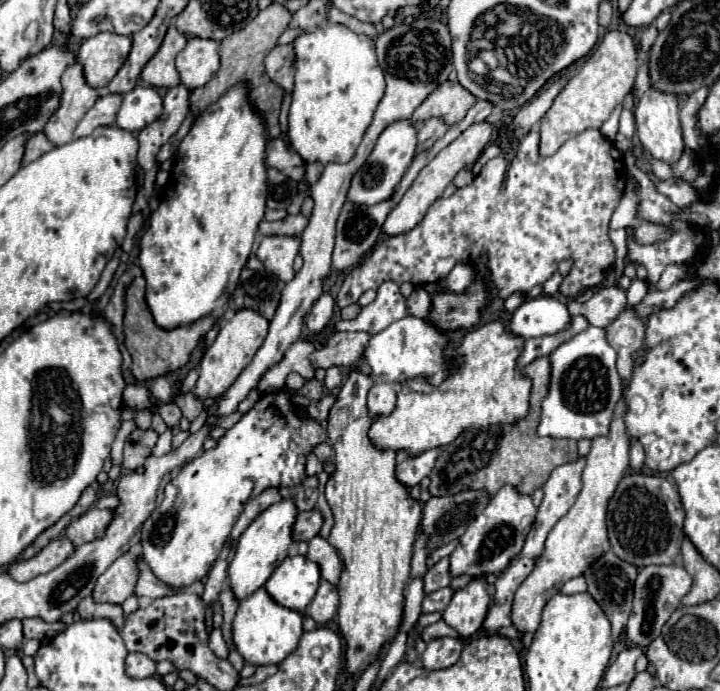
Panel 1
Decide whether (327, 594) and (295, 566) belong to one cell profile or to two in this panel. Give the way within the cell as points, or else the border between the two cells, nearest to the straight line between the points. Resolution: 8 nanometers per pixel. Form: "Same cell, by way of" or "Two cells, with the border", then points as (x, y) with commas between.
Two cells, with the border (305, 614), (306, 607), (312, 602), (312, 599), (314, 598), (316, 591), (318, 590), (321, 579)

